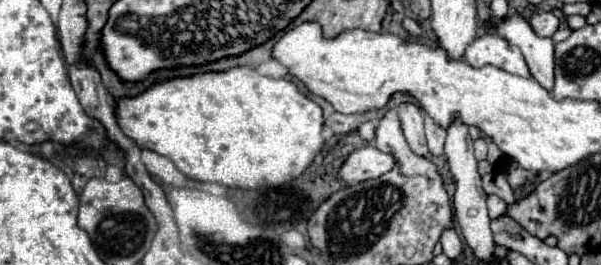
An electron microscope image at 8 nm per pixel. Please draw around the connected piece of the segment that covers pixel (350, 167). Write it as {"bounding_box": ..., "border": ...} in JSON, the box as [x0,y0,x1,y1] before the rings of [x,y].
{"bounding_box":[338,146,394,184],"border":[[[364,146],[354,150],[346,158],[342,168],[338,170],[338,180],[342,184],[358,184],[386,174],[392,166],[394,158],[390,158],[390,154],[380,152],[376,146]]]}

